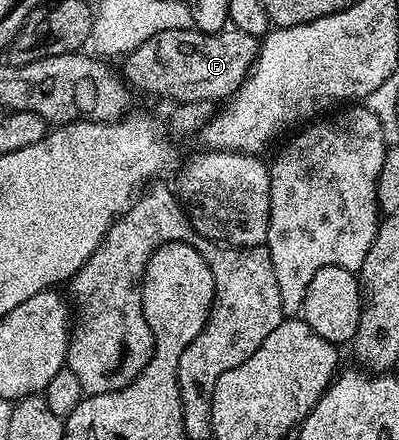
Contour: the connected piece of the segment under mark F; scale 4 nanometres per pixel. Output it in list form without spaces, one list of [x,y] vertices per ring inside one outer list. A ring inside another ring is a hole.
[[[193,27],[179,29],[163,29],[163,33],[155,33],[143,45],[124,56],[123,78],[134,92],[146,91],[149,95],[158,95],[161,99],[174,99],[174,104],[204,103],[230,98],[241,87],[243,81],[253,70],[253,65],[260,51],[258,38],[242,30],[227,27],[215,34],[203,33]]]

